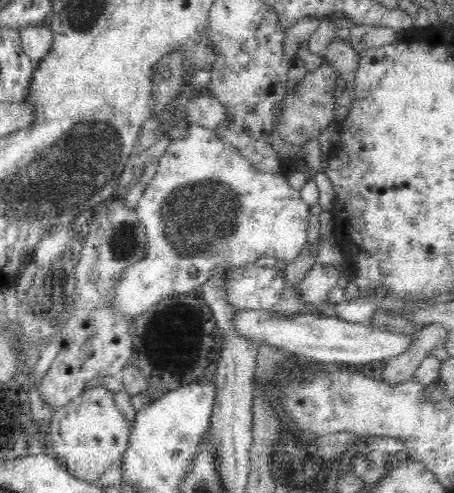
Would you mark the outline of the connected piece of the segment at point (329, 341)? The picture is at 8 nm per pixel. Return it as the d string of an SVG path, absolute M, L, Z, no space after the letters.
M271 309L237 310L234 327L240 335L268 344L293 355L308 357L316 362L365 364L392 358L406 352L414 343L414 333L396 333L384 325L372 325L368 321L350 322L336 317L314 316L312 313L296 314L284 318L273 314Z

